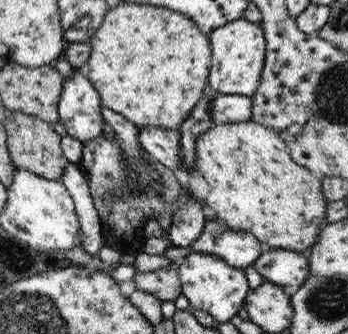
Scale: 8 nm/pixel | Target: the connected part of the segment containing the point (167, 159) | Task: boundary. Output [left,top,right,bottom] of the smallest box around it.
[137,127,187,173]

